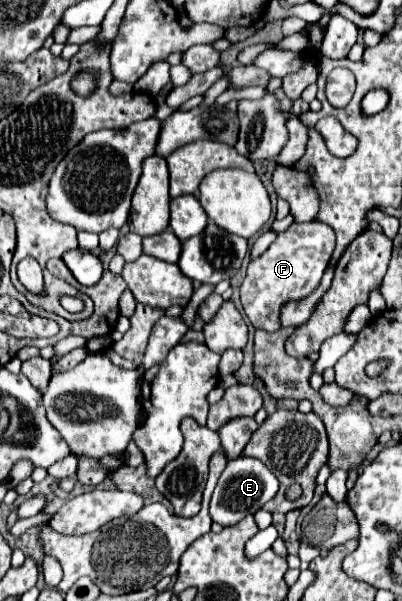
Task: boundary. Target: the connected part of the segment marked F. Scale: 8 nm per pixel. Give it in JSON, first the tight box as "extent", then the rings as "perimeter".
{"extent":[240,222,336,332],"perimeter":[[[320,222],[292,224],[286,232],[278,234],[270,248],[248,266],[248,276],[240,288],[242,306],[254,328],[276,332],[280,330],[280,310],[288,302],[304,300],[320,286],[322,274],[332,258],[336,234],[332,226]]]}

